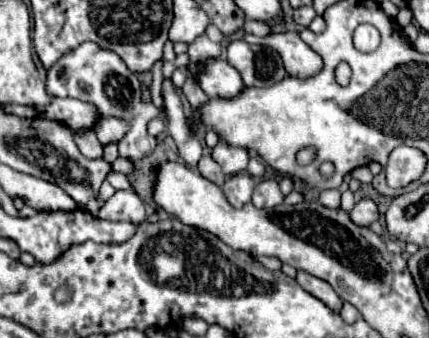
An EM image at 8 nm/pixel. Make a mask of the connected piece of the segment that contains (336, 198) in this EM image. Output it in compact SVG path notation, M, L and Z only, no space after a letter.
M327 189L327 191L321 193L319 201L321 201L325 207L339 209L339 207L341 207L341 193L339 193L339 189Z

